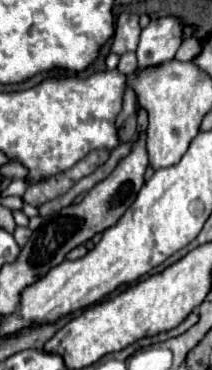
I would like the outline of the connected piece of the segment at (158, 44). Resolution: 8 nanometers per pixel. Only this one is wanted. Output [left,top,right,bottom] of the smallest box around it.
[137,18,183,70]

